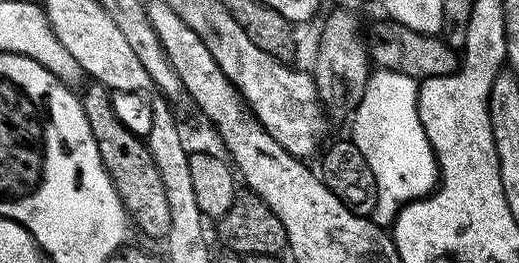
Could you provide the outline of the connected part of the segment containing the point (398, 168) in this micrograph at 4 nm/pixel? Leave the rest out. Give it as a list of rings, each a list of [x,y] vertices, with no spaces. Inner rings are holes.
[[[376,68],[367,81],[365,95],[355,108],[350,118],[350,140],[365,155],[365,163],[369,163],[369,171],[375,176],[378,203],[375,205],[373,220],[376,225],[390,226],[395,220],[396,213],[410,201],[425,197],[436,188],[439,179],[439,165],[435,161],[435,152],[425,135],[425,127],[421,127],[421,119],[417,115],[417,95],[419,82],[409,75],[401,75],[397,71]]]

